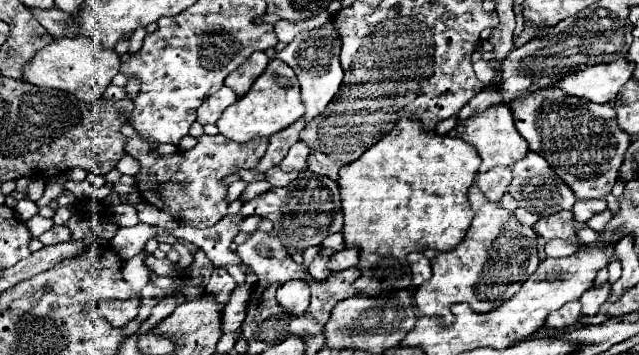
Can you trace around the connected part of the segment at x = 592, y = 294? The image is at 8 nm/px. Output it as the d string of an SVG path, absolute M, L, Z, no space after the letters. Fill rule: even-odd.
M607 281L607 285L601 285L601 287L591 287L591 289L587 289L585 293L583 293L583 297L581 299L589 299L589 303L585 303L583 305L583 313L587 313L587 315L593 315L593 313L597 313L599 311L599 307L601 307L601 299L607 299L609 297L609 293L611 293L611 283Z

